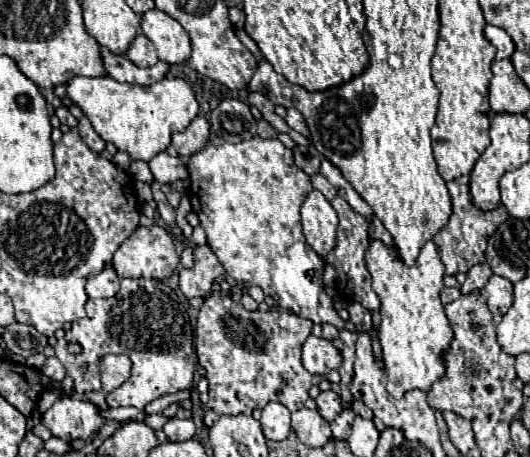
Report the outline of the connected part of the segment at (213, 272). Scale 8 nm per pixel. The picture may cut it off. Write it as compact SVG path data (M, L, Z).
M209 245L195 247L193 255L195 255L193 269L179 271L179 287L187 299L205 297L213 289L215 279L225 275L223 265L217 261L217 257L209 249Z

